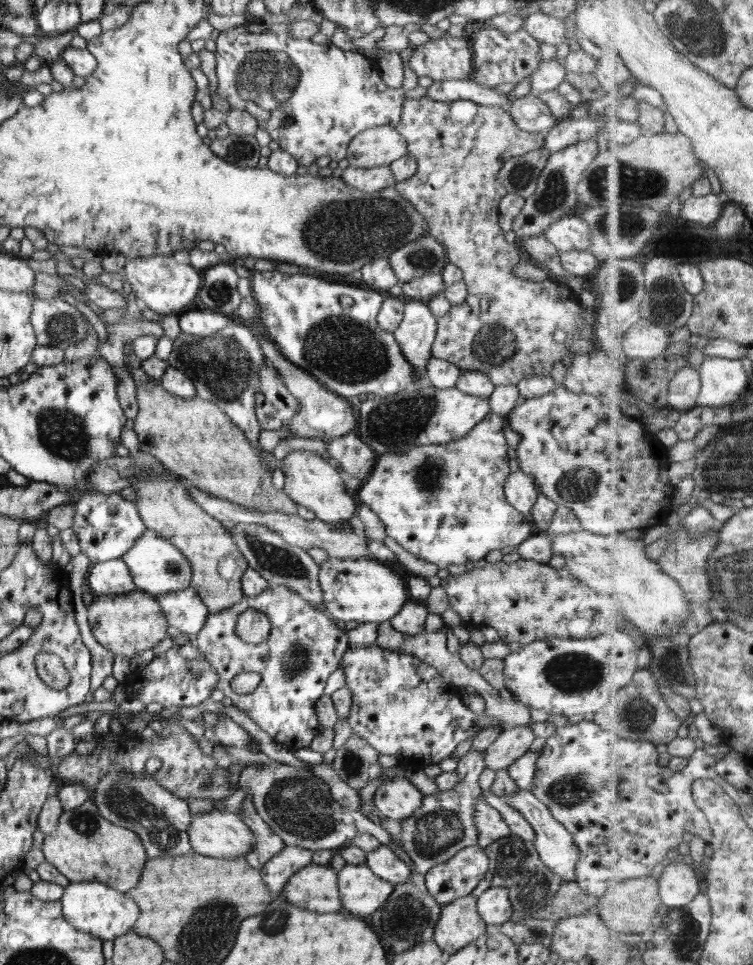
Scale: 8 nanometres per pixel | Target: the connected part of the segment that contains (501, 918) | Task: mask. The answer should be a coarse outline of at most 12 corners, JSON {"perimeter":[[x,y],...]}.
{"perimeter":[[491,886],[477,898],[487,926],[509,922],[515,912],[508,889]]}

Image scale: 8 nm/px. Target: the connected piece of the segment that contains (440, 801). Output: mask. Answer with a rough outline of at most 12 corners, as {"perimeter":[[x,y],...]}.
{"perimeter":[[485,750],[458,758],[460,783],[426,795],[401,845],[425,875],[478,844]]}

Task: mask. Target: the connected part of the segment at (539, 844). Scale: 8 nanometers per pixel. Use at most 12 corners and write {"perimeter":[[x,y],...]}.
{"perimeter":[[528,790],[505,800],[535,832],[542,862],[574,881],[580,851],[570,831]]}

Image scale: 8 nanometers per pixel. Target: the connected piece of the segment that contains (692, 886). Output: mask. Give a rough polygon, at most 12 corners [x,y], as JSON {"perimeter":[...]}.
{"perimeter":[[672,862],[660,878],[666,908],[689,906],[706,885],[693,865]]}

